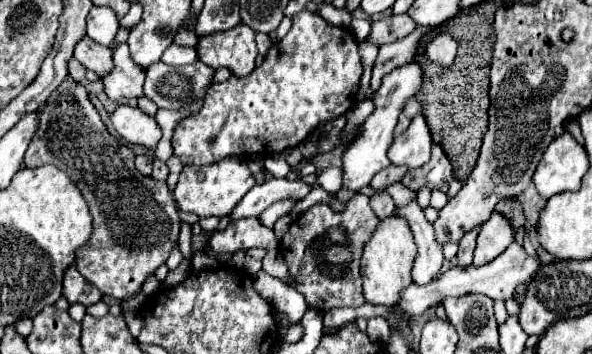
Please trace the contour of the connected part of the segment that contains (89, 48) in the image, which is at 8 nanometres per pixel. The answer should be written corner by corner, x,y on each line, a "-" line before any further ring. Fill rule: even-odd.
84,37
78,41
78,45
74,49
74,59
78,59
82,65
86,65
90,71
94,71
98,77
106,75
112,69
110,47
98,45
90,37

